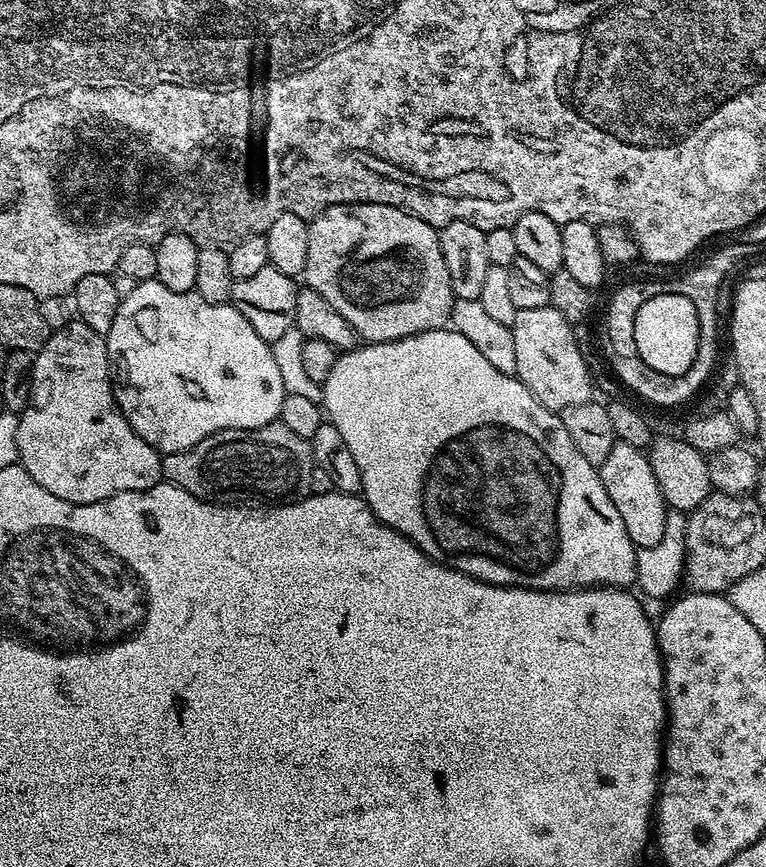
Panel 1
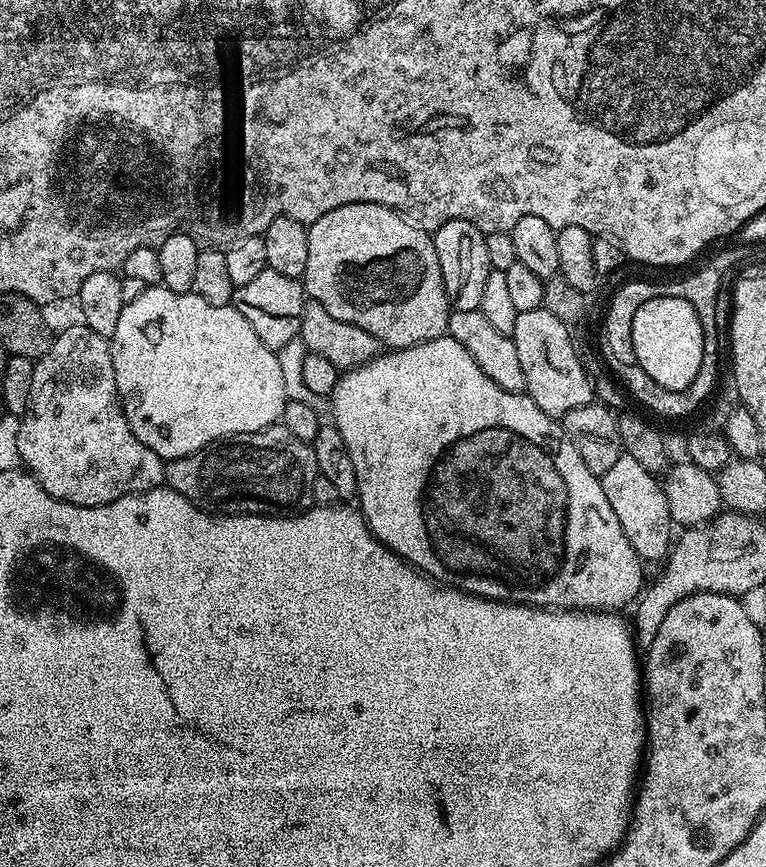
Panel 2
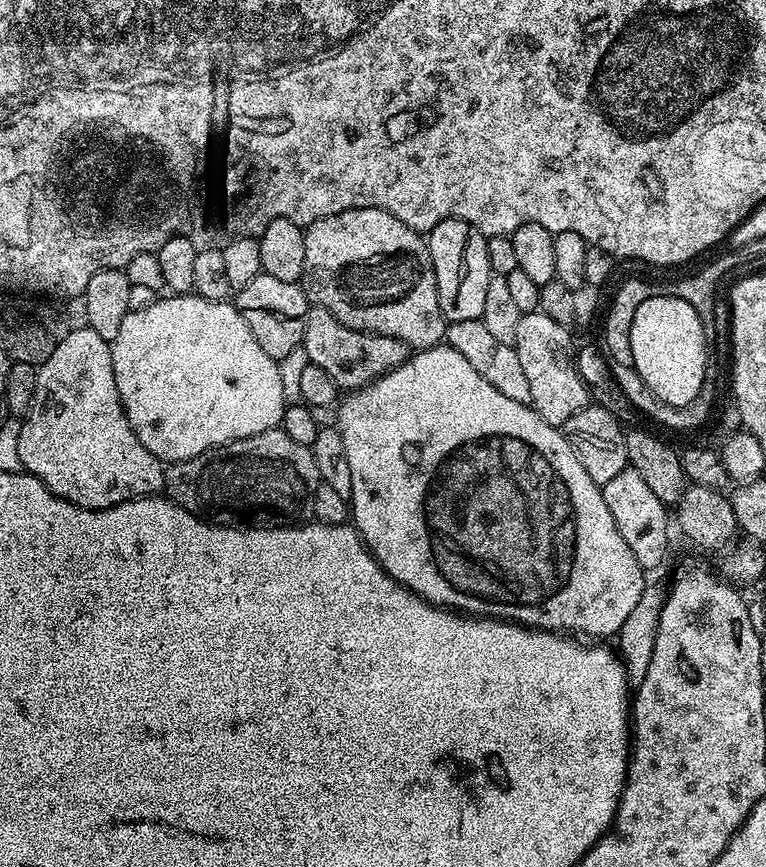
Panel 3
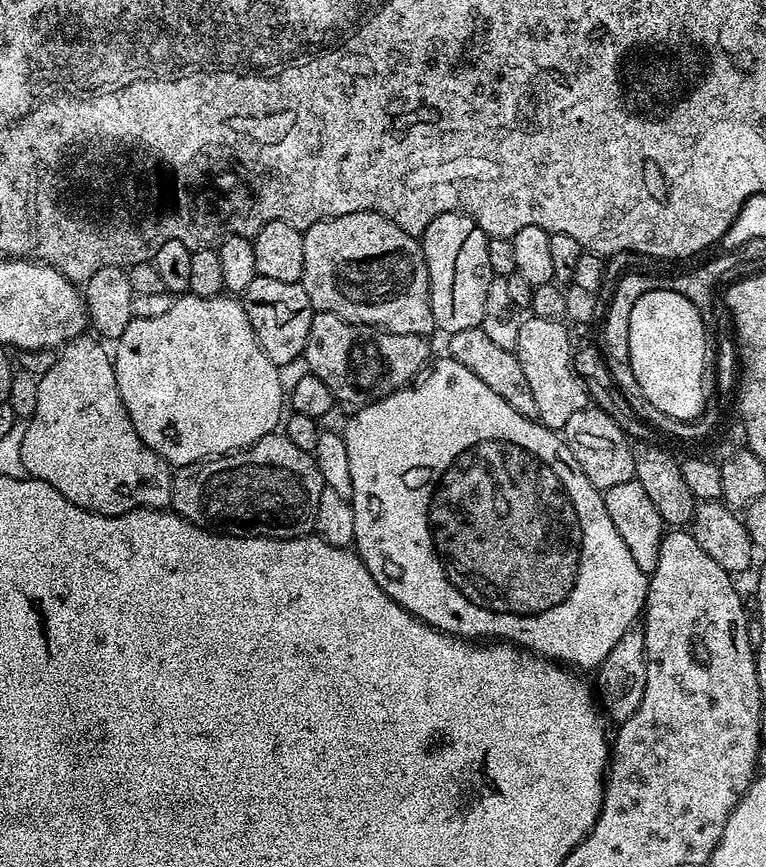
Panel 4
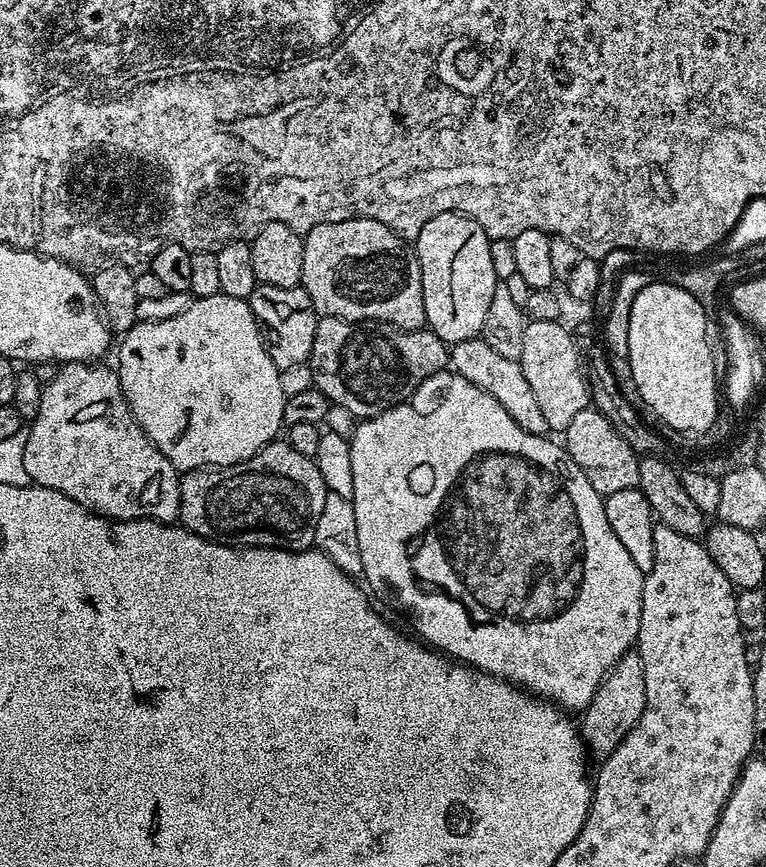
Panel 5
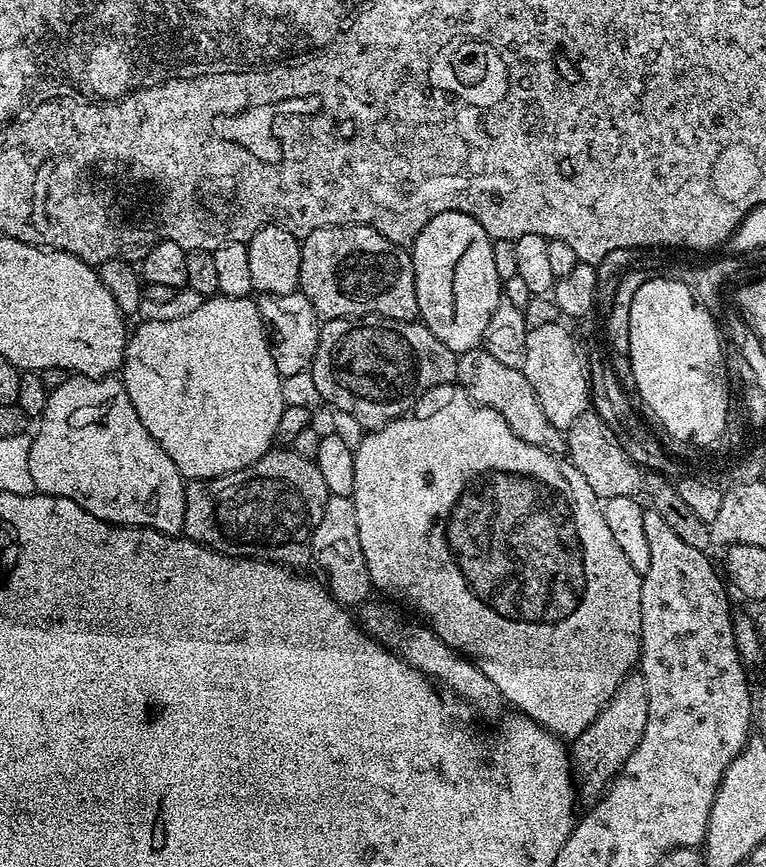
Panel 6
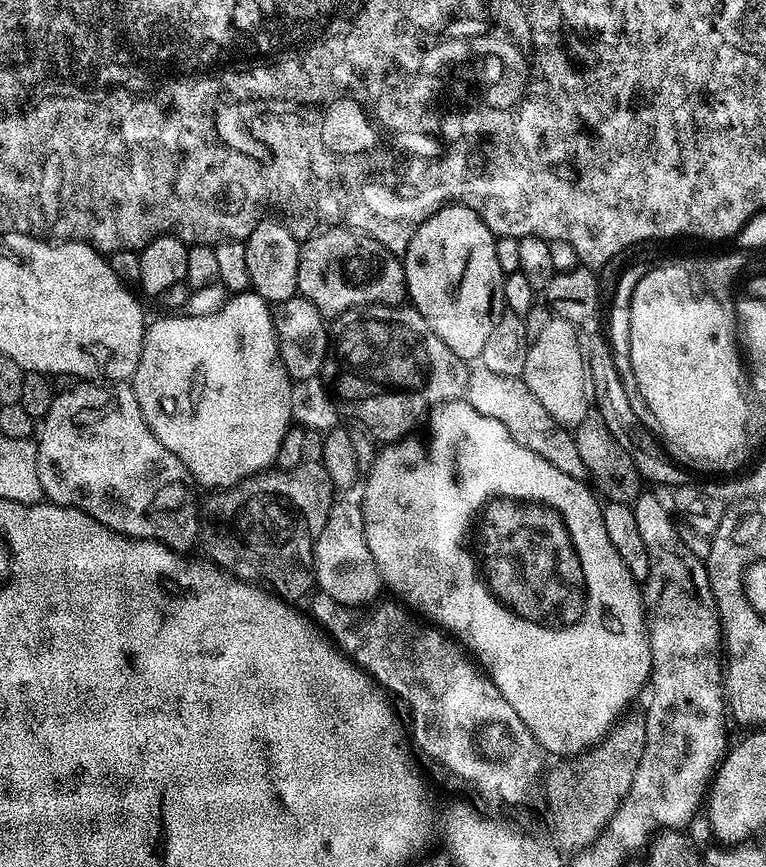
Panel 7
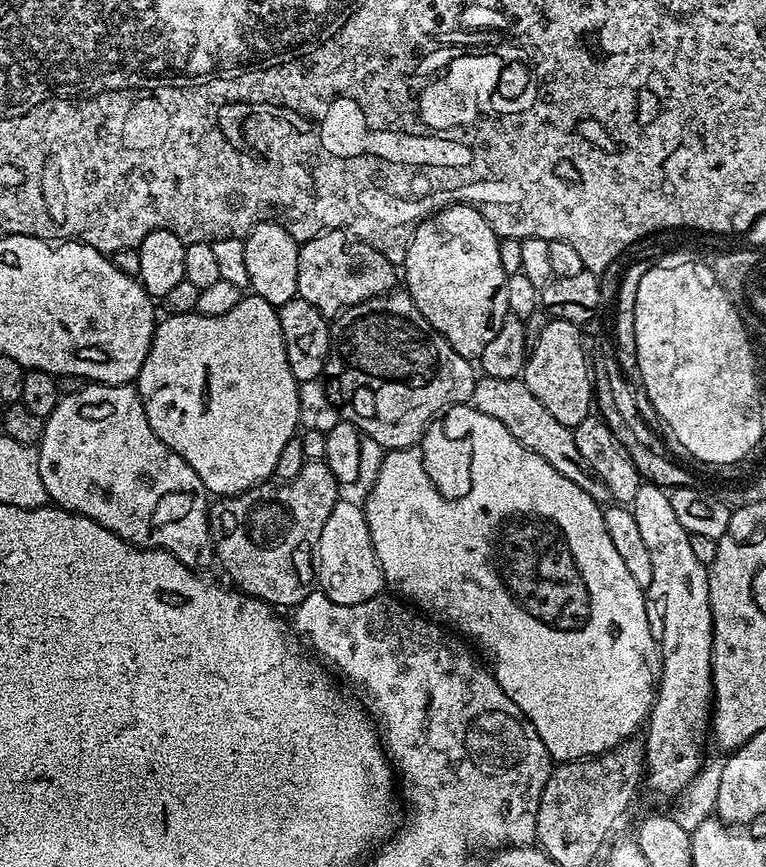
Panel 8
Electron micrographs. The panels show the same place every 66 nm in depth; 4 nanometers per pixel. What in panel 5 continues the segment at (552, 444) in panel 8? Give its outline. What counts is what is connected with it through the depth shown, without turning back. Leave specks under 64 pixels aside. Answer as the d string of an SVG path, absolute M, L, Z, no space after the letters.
M480 336L470 338L466 342L458 342L450 348L450 368L455 375L466 378L468 382L474 382L478 390L490 394L522 430L530 434L545 435L549 431L546 417L542 414L537 400L534 399L534 390L530 390L530 382L526 382L526 374L522 374L522 366L519 360L511 360L503 354L498 354L490 342L486 342Z

